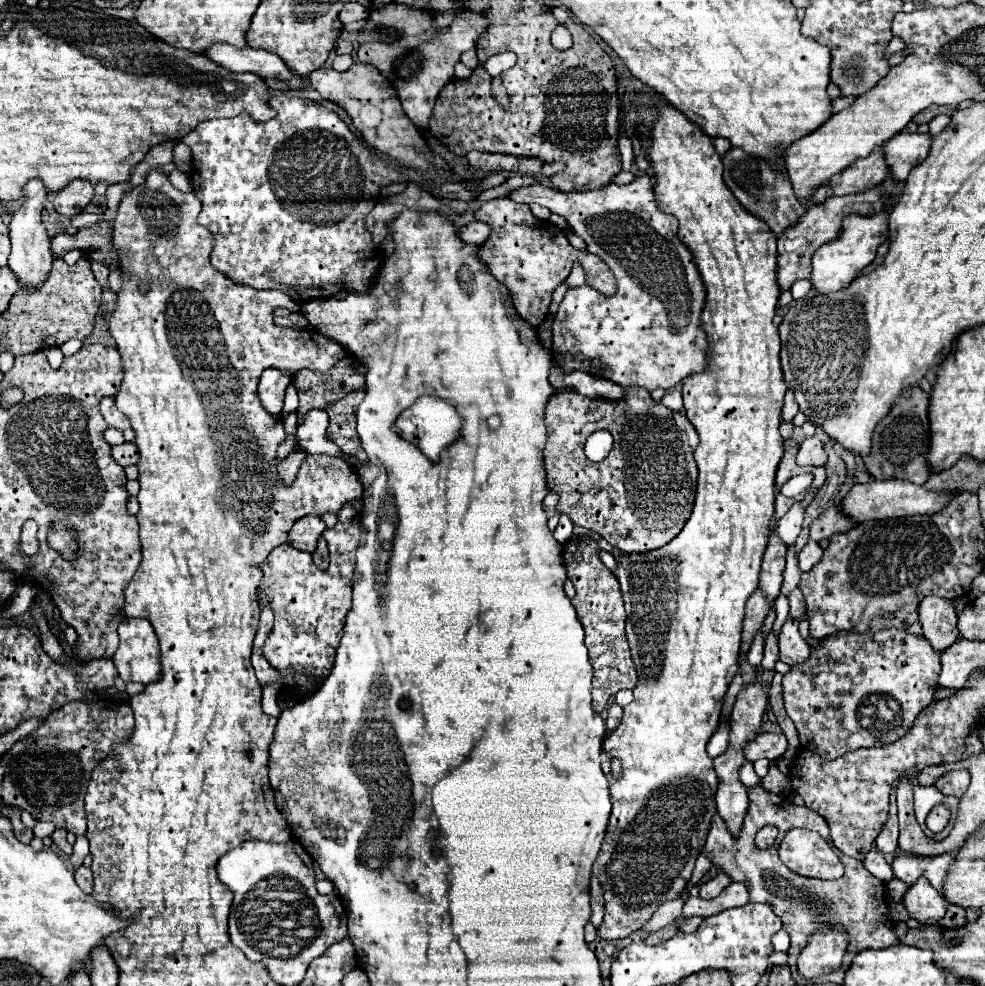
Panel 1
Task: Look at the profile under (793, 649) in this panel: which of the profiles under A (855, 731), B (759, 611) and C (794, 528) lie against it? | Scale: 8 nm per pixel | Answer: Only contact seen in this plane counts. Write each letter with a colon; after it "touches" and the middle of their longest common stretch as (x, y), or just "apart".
A: touches (804, 660)
B: apart
C: apart

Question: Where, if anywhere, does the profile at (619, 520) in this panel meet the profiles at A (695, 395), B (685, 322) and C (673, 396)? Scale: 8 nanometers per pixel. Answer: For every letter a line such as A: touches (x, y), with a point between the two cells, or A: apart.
A: touches (694, 496)
B: touches (640, 387)
C: touches (670, 409)

